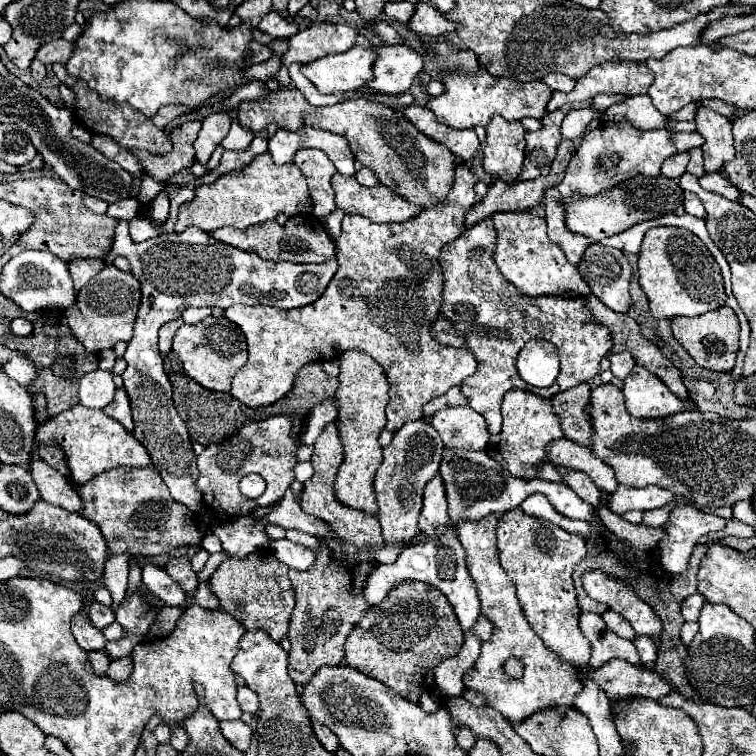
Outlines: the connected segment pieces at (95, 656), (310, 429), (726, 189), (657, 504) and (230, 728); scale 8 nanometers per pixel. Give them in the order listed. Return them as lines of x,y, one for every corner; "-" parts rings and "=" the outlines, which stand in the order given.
97,650
97,652
89,652
89,662
91,662
91,668
97,676
105,676
111,660
109,660
109,656
103,654
103,650
=
333,398
323,402
321,406
313,408
307,416
307,424
305,424
305,432
301,436
301,442
307,446
313,446
313,442
319,436
319,432
323,430
323,426
329,422
335,422
335,418
337,418
337,408
335,408
=
719,172
703,174
703,176
699,178
699,184
701,184
705,190
709,190
709,192
717,192
717,194
729,198
729,200
739,200
739,192
737,192
737,188
731,186
731,182
729,182
725,176
721,176
=
645,486
643,490
617,490
611,500
609,508
615,514
623,514
627,510
655,510
663,508
675,500
675,494
657,486
=
235,720
235,722
219,722
219,726
221,726
225,740
229,740
231,746
235,746
241,752
247,752
249,744
251,744
251,736
253,736
253,730
249,724

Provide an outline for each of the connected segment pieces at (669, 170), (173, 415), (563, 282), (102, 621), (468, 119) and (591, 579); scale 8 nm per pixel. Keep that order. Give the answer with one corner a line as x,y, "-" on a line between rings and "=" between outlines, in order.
683,152
683,154
675,154
671,158
667,158
661,166
661,174
665,174
667,178
679,178
685,168
687,168
687,162
689,162
689,152
=
125,220
117,222
115,228
115,238
113,238
113,246
107,252
107,256
103,258
73,258
69,260
69,274
73,280
75,290
79,290
89,278
93,278
101,266
113,262
115,256
123,254
129,264
131,264
131,272
133,276
141,282
141,306
137,310
137,320
135,320
135,330
133,330
133,338
127,344
125,350
125,362
127,362
127,370
123,372
123,384
125,390
131,398
131,410
133,410
133,420
135,420
135,430
133,436
147,448
153,466
159,470
161,478
165,480
171,496
185,504
189,510
199,510
201,508
201,494
195,490
195,480
199,476
197,464
195,464
195,454
191,450
191,440
185,428
185,422
181,420
181,416
177,414
177,408
173,404
173,388
169,382
169,374
165,372
163,366
163,358
159,354
157,348
157,332
159,326
163,326
169,320
175,320
181,316
181,312
189,306
209,306
209,308
229,308
233,304
247,304
247,306
255,306
255,304
269,304
275,308
283,308
283,310
291,310
291,308
301,308
307,306
311,302
315,302
327,288
329,280
333,278
335,270
337,270
337,262
325,262
325,264
293,264
293,262
273,262
273,260
263,260
257,254
251,252
243,252
237,248
231,248
219,240
215,240
211,234
207,234
205,230
197,228
197,226
189,226
185,232
181,234
159,234
155,238
149,238
145,242
133,242
129,236
129,228
=
497,212
491,216
497,230
497,250
495,262
501,274
529,296
561,296
579,298
587,296
591,290
579,276
577,268
565,260
565,254
557,250
547,238
545,218
531,212
=
93,602
93,604
89,606
89,620
91,620
91,624
93,624
95,628
103,630
105,626
109,626
109,624
115,620
115,614
113,614
113,610
111,610
109,606
103,606
103,604
99,604
99,602
=
483,68
467,76
463,72
447,72
443,76
445,92
441,96
435,96
427,102
427,108
431,108
437,118
451,126
451,128
473,128
473,126
487,126
491,122
491,116
499,114
505,120
523,120
525,116
543,118
547,114
547,102
553,96
553,90
545,82
515,82
511,78
495,78
=
593,570
583,574
583,588
593,600
605,602
607,606
611,606
611,610
623,614
631,622
637,636
661,636
663,628
659,616
653,614
653,608
637,598
625,582
613,580
601,570

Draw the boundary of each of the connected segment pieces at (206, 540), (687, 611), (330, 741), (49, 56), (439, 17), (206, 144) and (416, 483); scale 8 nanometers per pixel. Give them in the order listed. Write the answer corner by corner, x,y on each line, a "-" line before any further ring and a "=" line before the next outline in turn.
209,530
209,532
207,532
205,536
203,536
203,542
201,542
201,548
203,548
203,550
207,550
209,554
215,554
215,552
219,552
219,550
221,550
221,542
219,542
217,534
=
699,592
693,594
693,596
689,596
687,600
683,600
683,604
681,604
681,614
683,614
683,618
685,618
687,622
697,622
703,602
705,602
705,598
703,598
=
313,722
313,730
315,730
315,734
317,734
317,738
319,738
319,742
323,744
325,750
329,750
329,752
337,752
337,750
341,748
337,736
335,736
325,724
321,724
321,722
=
59,38
59,40
55,40
55,42
43,44
43,46
37,50
35,58
41,60
43,64
47,64
47,66
53,66
53,64
57,64
57,62
65,62
65,60
71,56
71,48
73,48
73,42
69,42
69,40
65,40
65,38
=
419,2
415,6
415,14
409,20
409,28
419,36
441,36
445,32
453,32
455,24
443,18
443,14
437,12
437,8
431,4
=
223,112
219,114
211,114
203,120
203,126
199,130
199,136
195,140
195,152
197,152
197,162
201,164
207,164
213,150
221,144
221,140
227,136
229,132
229,126
231,126
231,118
=
407,422
393,434
393,442
383,450
383,464
375,474
375,494
379,504
379,524
385,542
401,542
419,534
417,516
421,510
421,498
425,484
437,474
443,454
443,442
435,428
425,422

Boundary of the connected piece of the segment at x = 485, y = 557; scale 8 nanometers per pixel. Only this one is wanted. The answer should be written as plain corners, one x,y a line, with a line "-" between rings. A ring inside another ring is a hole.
495,514
487,516
481,522
463,522
457,528
459,542
465,548
467,572
471,574
477,588
477,596
481,600
481,614
493,624
493,634
487,642
481,644
481,654
473,668
465,672
463,684
467,690
475,690
477,694
481,694
485,698
485,704
499,710
509,724
519,724
541,710
553,706
571,706
573,696
581,692
583,684
579,682
579,670
571,664
565,664
551,650
547,650
541,638
537,638
537,634
525,620
515,594
515,584
509,580
509,576
499,564
495,528
-
509,658
519,658
523,662
521,678
511,678
505,672
503,666

